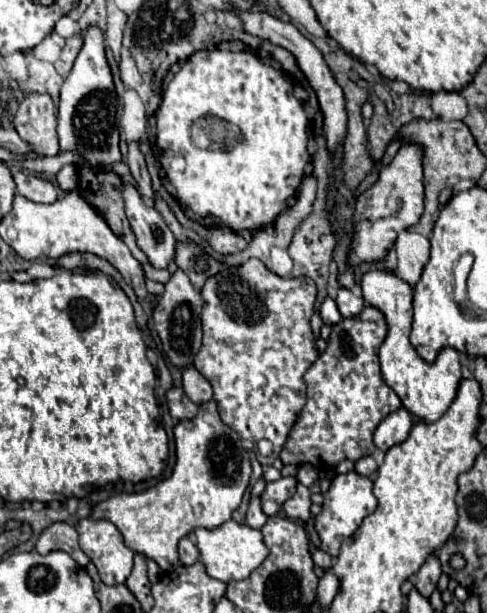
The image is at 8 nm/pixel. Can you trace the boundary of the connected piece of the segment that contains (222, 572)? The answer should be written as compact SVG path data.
M230 518L228 522L220 524L218 528L206 530L206 528L196 528L196 546L200 550L200 560L206 566L206 572L222 582L230 582L230 580L242 580L248 578L252 570L256 570L268 556L268 548L264 544L262 532L256 528L246 526L244 522L236 522L234 518Z

